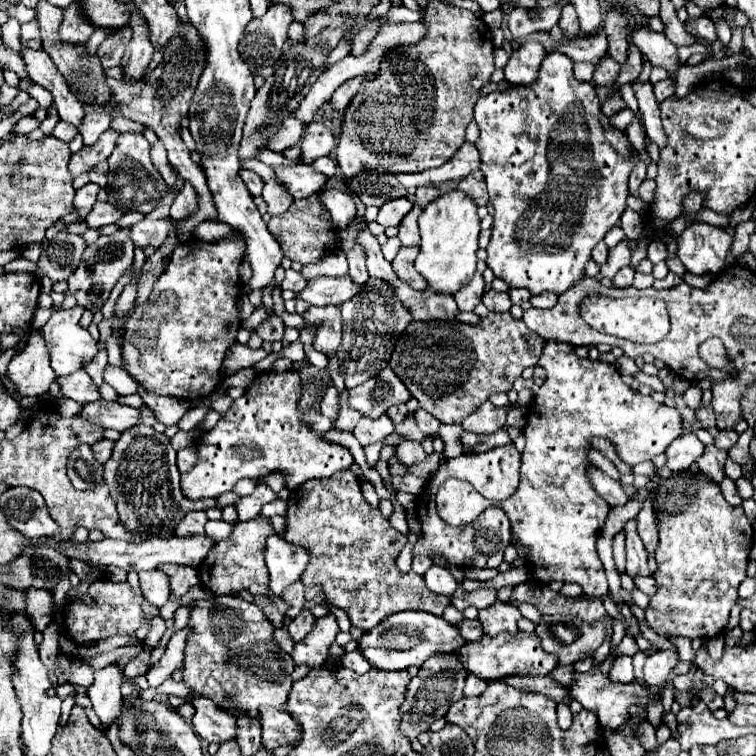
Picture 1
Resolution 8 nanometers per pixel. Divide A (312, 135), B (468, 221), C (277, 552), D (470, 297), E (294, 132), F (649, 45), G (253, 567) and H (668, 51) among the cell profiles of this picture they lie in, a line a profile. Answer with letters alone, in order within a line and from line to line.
A
B
C
D
E
F H
G

